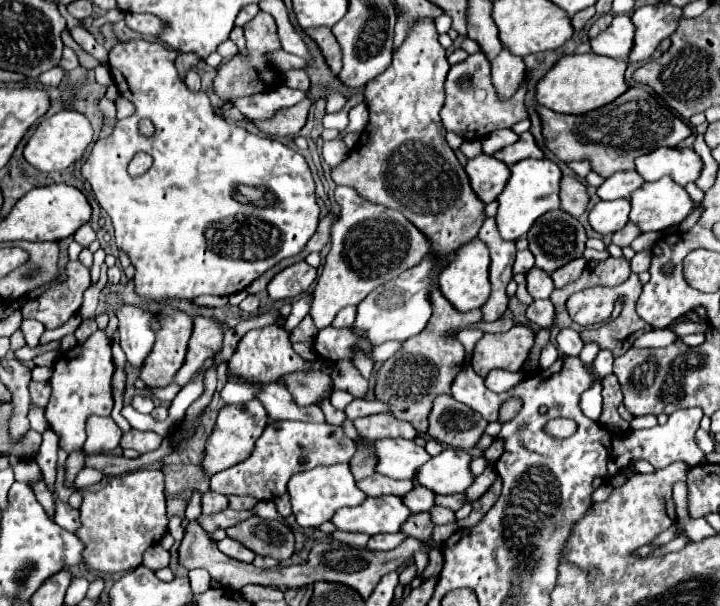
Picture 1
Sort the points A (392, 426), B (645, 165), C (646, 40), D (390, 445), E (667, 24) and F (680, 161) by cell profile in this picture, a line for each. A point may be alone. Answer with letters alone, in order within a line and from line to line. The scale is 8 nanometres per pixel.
A
B F
C E
D

